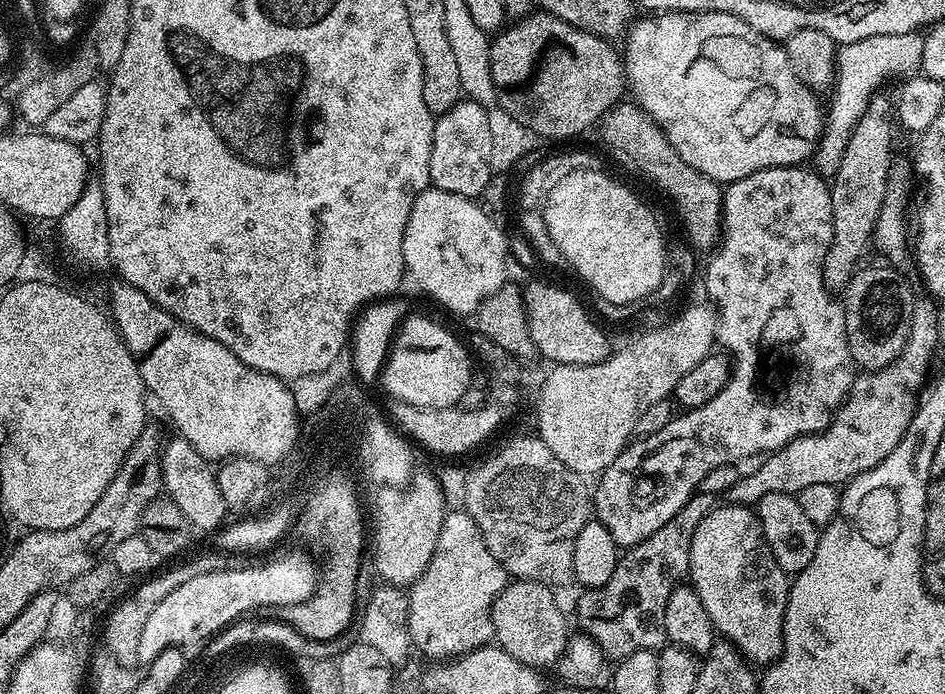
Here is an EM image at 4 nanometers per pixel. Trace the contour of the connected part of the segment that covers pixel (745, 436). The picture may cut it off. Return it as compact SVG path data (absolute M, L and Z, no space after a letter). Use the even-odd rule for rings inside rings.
M778 166L777 168L767 168L758 170L754 174L746 174L746 178L738 178L732 184L723 189L724 194L724 226L722 229L722 239L716 245L712 256L708 260L708 269L704 272L704 288L713 296L714 307L718 313L716 318L716 338L721 348L730 357L732 366L732 376L726 382L726 386L710 402L706 402L701 408L681 411L673 415L672 421L662 430L643 438L636 438L629 443L627 448L623 448L610 462L610 466L605 472L599 473L598 479L594 484L594 516L602 522L614 534L614 542L619 544L621 549L627 550L650 538L654 530L666 526L682 506L699 489L700 483L718 466L727 464L739 465L740 460L747 456L759 457L761 454L777 452L786 442L790 442L799 436L814 436L817 432L824 432L830 426L830 422L836 416L836 411L844 404L848 396L848 391L852 388L854 379L854 365L850 346L848 345L848 335L846 334L846 318L844 317L844 306L839 299L836 300L833 293L824 284L824 263L826 254L830 250L830 244L834 238L834 222L832 221L832 189L829 181L825 177L817 174L808 166Z

